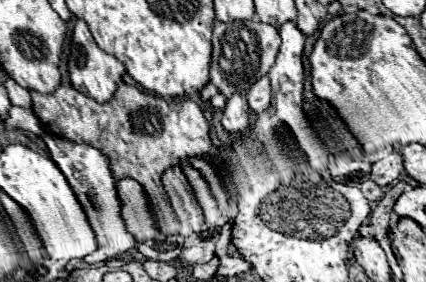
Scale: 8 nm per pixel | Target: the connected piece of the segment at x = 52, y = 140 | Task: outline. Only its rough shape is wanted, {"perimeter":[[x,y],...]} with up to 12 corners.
{"perimeter":[[42,135],[64,173],[102,263],[136,247],[120,215],[110,157],[88,143]]}

